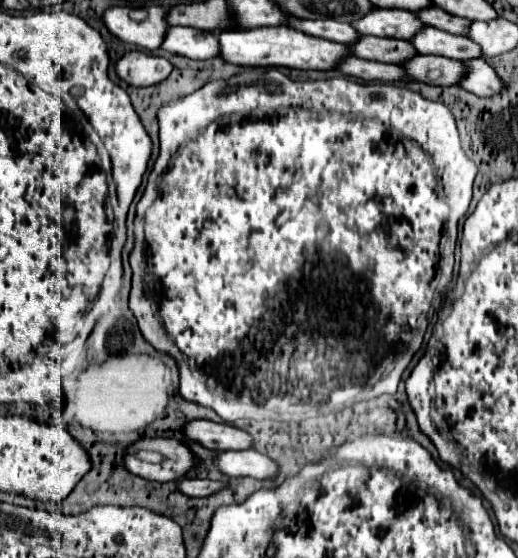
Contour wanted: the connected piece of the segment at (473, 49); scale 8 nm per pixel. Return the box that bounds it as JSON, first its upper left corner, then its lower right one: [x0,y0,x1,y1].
[409,27,481,61]

